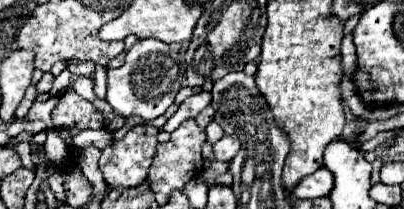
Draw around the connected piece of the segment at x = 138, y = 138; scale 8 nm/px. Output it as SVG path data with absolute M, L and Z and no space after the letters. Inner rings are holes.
M151 124L131 128L121 140L103 150L99 168L109 188L135 188L145 182L155 156L159 130Z

